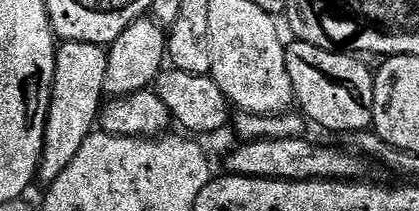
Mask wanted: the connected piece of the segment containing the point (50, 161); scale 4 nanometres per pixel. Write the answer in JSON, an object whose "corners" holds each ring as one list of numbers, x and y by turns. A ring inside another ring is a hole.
{"corners":[[60,42,55,49,55,72,51,104,45,125,45,141,39,162,38,182,49,185,69,169,81,145,96,130,99,112,105,102,105,69,107,51,97,43]]}

